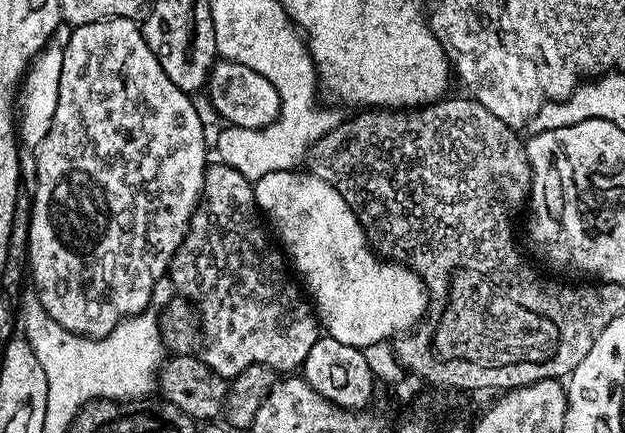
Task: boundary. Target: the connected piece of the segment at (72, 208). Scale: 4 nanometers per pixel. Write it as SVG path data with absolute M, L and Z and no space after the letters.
M112 16L109 20L100 20L90 24L79 24L72 29L69 40L64 41L63 74L59 76L59 102L55 106L55 118L51 122L51 130L47 130L47 138L35 149L37 156L37 189L31 192L31 211L29 214L29 259L27 272L33 276L33 288L37 291L40 311L45 312L63 330L71 330L80 336L100 338L111 334L120 320L127 316L137 316L150 307L149 299L153 296L153 287L168 273L173 255L179 250L183 238L189 229L189 219L197 209L197 201L201 199L201 191L205 185L207 145L203 126L199 122L199 114L195 114L193 96L179 90L167 74L163 74L163 66L159 66L159 58L151 54L151 46L147 46L144 34L141 33L136 19L128 20Z

